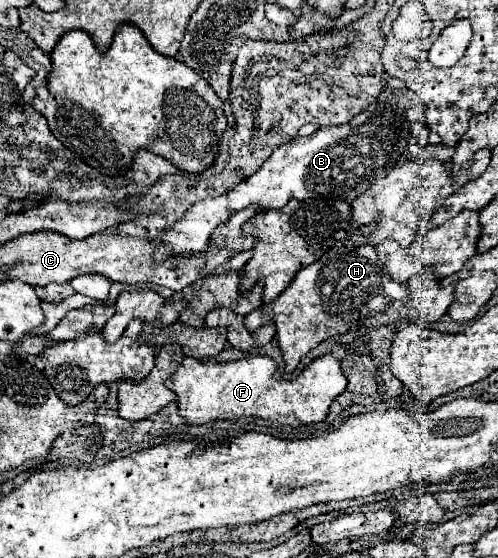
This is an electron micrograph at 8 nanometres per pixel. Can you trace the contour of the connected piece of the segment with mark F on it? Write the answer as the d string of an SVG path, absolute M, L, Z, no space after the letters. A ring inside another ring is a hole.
M250 354L234 362L204 362L184 358L176 372L168 378L168 388L178 398L180 416L184 416L190 424L206 424L218 418L232 420L238 416L258 416L286 426L322 422L332 400L344 392L346 384L348 378L332 354L312 360L292 380L288 380L284 374L280 376L276 360L258 354Z

